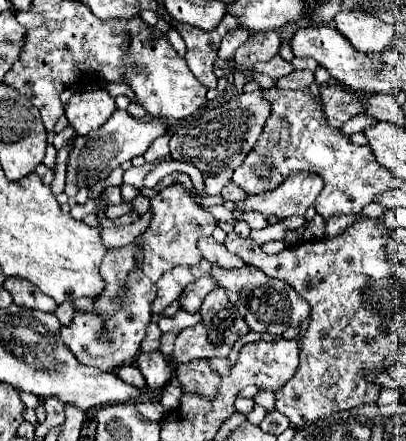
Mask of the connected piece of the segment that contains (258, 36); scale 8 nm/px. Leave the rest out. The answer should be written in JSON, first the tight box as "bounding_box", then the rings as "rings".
{"bounding_box":[234,31,282,81],"rings":[[[260,31],[260,33],[250,33],[248,41],[236,49],[234,61],[240,65],[248,81],[252,79],[248,73],[254,71],[252,63],[272,59],[278,53],[280,43],[282,43],[282,37],[278,35],[278,31],[264,31],[264,33]]]}

